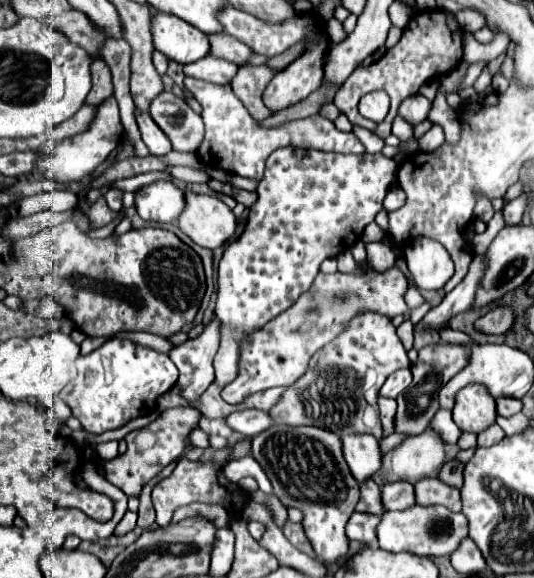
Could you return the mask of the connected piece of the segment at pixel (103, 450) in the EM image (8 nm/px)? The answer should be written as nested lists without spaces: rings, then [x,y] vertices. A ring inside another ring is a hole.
[[[109,441],[109,443],[101,443],[101,445],[97,445],[95,447],[95,451],[97,451],[97,455],[101,457],[101,459],[113,459],[113,457],[117,457],[117,441]]]

